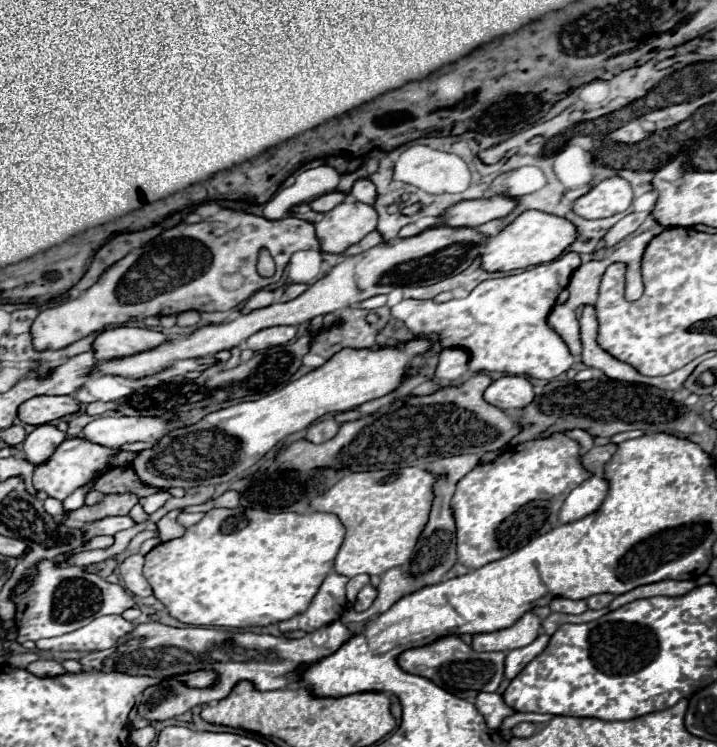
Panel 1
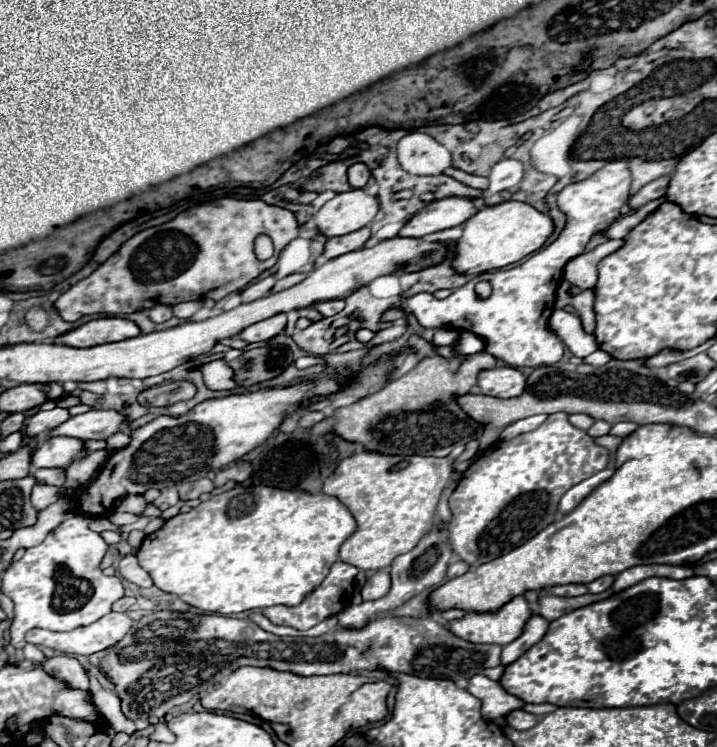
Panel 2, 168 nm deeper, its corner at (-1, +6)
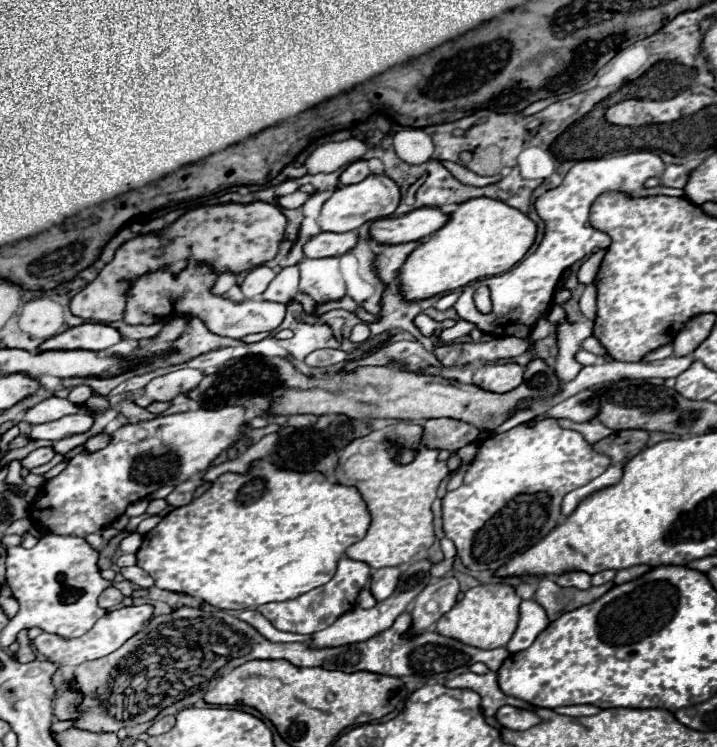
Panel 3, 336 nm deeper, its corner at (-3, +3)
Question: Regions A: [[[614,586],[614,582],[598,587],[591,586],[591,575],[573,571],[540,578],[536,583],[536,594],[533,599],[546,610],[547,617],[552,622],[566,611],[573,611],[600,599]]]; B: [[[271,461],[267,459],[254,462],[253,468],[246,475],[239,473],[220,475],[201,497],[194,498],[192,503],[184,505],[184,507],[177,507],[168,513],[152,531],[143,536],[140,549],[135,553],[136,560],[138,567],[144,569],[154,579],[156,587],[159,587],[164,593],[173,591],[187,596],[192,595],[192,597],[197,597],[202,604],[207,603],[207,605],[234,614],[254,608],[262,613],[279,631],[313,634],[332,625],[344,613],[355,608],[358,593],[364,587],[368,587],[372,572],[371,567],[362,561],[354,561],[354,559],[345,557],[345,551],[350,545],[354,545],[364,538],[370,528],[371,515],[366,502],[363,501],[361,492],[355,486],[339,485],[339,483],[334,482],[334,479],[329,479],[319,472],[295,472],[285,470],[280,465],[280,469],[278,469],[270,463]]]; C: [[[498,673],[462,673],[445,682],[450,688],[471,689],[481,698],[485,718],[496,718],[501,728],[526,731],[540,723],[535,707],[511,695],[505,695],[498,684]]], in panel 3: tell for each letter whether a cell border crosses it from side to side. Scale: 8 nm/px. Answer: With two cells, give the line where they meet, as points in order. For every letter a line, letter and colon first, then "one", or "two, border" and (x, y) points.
A: two, border (550, 577), (560, 586), (574, 586), (581, 589), (591, 586)
B: two, border (344, 556), (337, 562), (333, 574), (324, 584), (290, 600), (265, 602), (256, 608)
C: two, border (534, 710), (504, 704), (495, 713), (495, 717)

